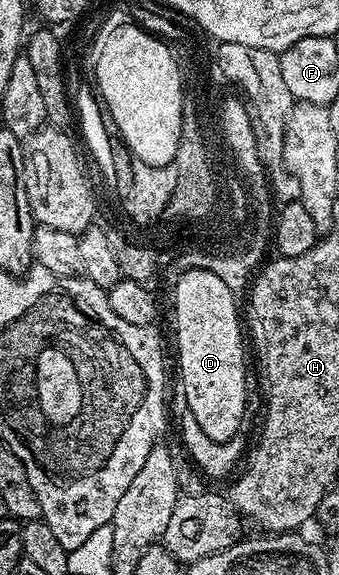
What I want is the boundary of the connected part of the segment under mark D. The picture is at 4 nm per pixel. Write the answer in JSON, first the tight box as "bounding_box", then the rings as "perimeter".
{"bounding_box":[173,268,249,441],"perimeter":[[[191,268],[177,277],[175,284],[177,284],[177,292],[173,295],[173,311],[177,314],[177,367],[181,370],[181,383],[185,386],[184,406],[191,413],[191,417],[195,417],[195,421],[199,421],[199,425],[203,428],[203,433],[207,433],[207,437],[211,437],[211,441],[227,441],[227,437],[235,437],[242,434],[241,422],[245,419],[245,402],[249,399],[249,379],[245,376],[245,347],[247,351],[247,339],[243,334],[242,316],[241,319],[237,316],[237,300],[239,299],[226,283],[207,268]]]}

